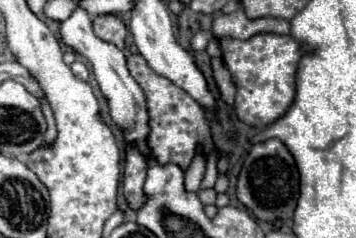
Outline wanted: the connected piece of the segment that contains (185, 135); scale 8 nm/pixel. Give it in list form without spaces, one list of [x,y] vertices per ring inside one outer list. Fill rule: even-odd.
[[[140,54],[128,56],[128,68],[134,80],[142,84],[142,90],[146,94],[150,112],[150,148],[154,148],[154,156],[158,156],[158,162],[160,164],[174,162],[186,170],[196,154],[196,146],[204,146],[210,154],[214,150],[214,142],[202,106],[194,98],[190,98],[180,86],[176,86],[164,76],[158,76]]]

